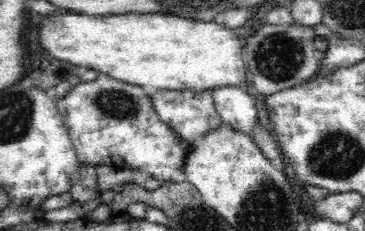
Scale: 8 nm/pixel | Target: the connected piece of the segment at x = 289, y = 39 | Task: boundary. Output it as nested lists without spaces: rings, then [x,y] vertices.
[[[296,20],[286,25],[262,23],[260,29],[247,39],[248,43],[244,47],[245,66],[250,71],[256,90],[268,95],[276,93],[276,90],[298,85],[300,80],[310,77],[319,68],[319,61],[312,47],[314,36],[313,26]]]

